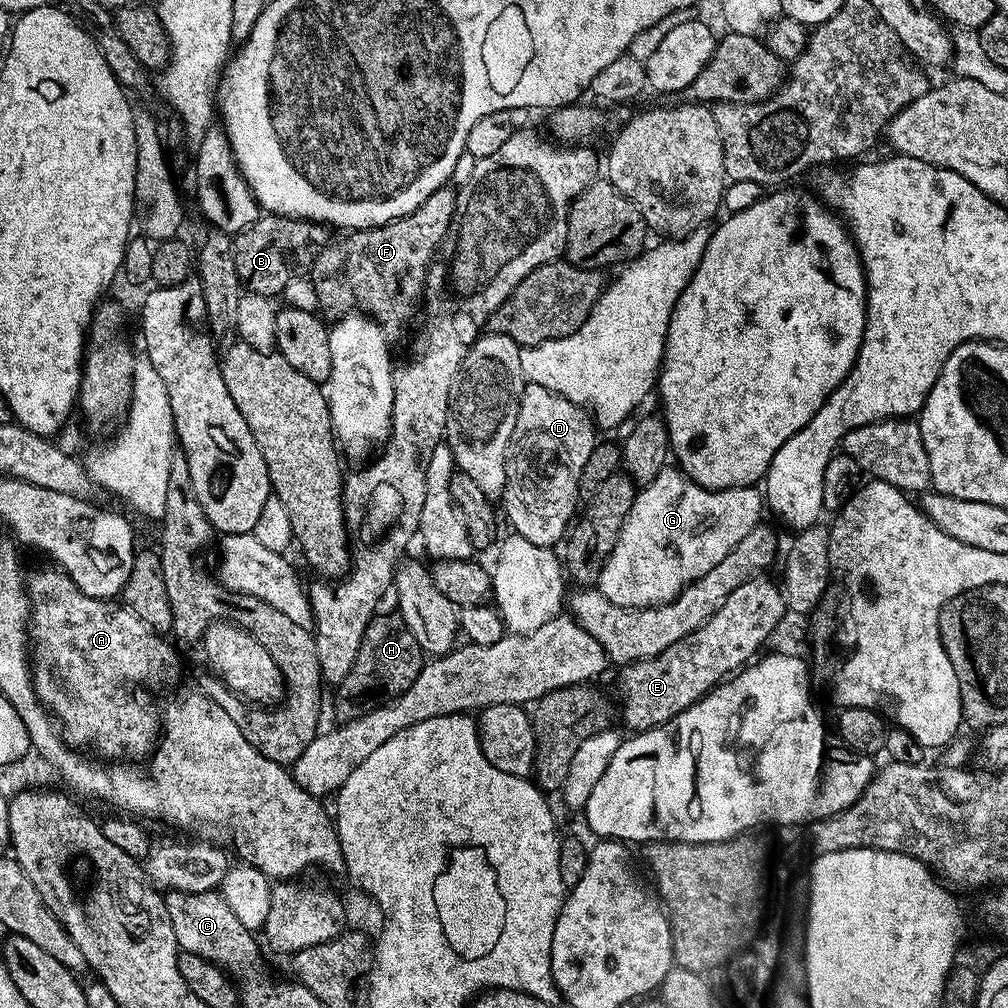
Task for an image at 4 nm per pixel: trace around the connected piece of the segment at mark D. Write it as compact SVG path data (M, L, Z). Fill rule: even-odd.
M525 383L524 392L520 395L518 420L514 422L514 434L510 434L506 458L506 486L502 497L503 519L505 516L512 523L511 531L515 535L543 548L552 548L565 539L578 512L582 466L586 466L586 461L590 459L590 454L598 442L596 432L598 433L597 425L587 408L581 408L579 404L562 398L556 392L546 390L546 386Z

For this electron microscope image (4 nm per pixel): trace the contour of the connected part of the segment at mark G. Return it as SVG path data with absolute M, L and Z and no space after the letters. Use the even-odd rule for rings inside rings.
M679 467L664 468L654 482L637 491L622 534L604 564L598 591L623 608L655 608L658 604L666 604L676 599L688 585L700 580L702 574L714 570L714 566L718 566L718 562L722 562L722 558L726 558L726 554L761 523L763 512L766 512L766 500L759 487L723 488L715 492L712 488L698 486Z

